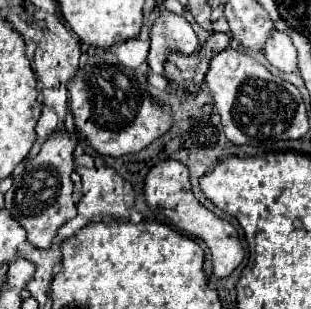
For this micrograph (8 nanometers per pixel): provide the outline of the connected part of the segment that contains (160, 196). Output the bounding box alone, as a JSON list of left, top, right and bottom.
[145,159,245,277]

